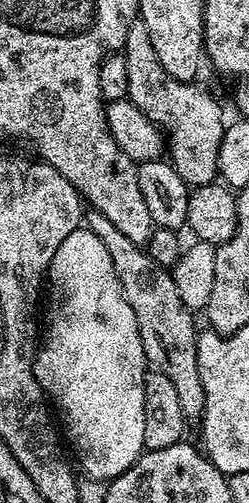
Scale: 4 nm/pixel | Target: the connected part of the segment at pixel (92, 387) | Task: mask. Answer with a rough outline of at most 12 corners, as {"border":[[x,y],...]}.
{"border":[[106,245],[54,249],[32,360],[75,462],[146,450],[146,360]]}

